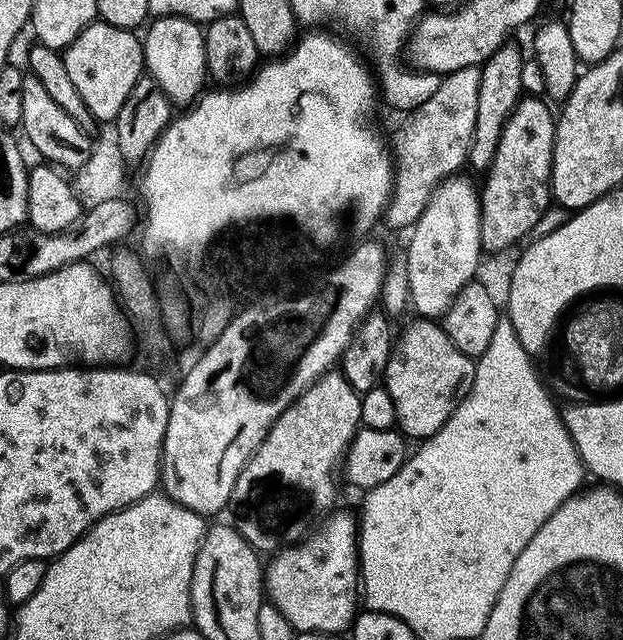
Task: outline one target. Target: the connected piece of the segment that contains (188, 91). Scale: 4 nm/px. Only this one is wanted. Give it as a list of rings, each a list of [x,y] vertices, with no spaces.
[[[162,16],[148,25],[143,43],[148,75],[152,76],[155,82],[159,82],[167,98],[177,106],[196,104],[202,93],[206,91],[205,80],[207,81],[209,76],[207,46],[202,25],[182,16]]]

